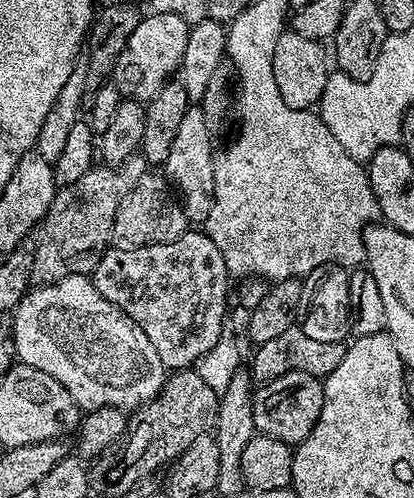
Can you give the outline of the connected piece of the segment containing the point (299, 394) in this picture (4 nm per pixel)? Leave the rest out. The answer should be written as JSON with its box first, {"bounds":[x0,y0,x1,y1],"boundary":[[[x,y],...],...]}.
{"bounds":[253,372,323,446],"boundary":[[[290,372],[260,383],[254,389],[253,422],[260,436],[272,436],[281,442],[298,446],[317,426],[317,418],[323,405],[323,380],[313,374]]]}

